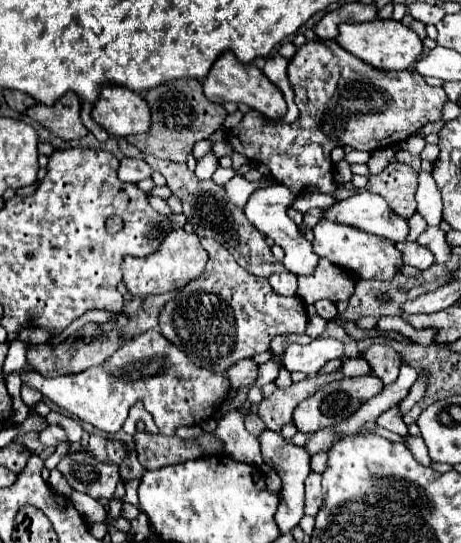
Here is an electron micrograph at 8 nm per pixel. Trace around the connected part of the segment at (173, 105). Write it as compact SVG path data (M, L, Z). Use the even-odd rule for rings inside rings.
M189 77L175 79L169 83L163 83L155 89L149 89L143 97L151 109L151 129L145 135L131 135L127 141L131 145L139 147L143 153L155 155L159 159L183 163L187 159L187 153L191 151L191 147L197 141L207 139L211 133L215 133L227 117L227 111L223 109L223 105L209 101L203 95L201 83L197 79L189 79Z

